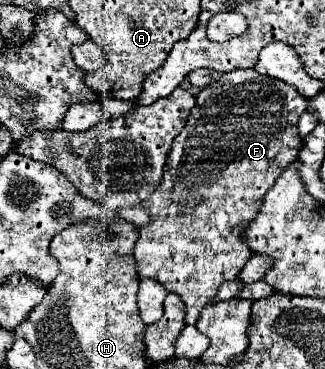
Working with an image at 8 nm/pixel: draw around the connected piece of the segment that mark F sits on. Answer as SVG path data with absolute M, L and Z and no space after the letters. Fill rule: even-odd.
M253 68L223 74L195 98L193 112L171 146L159 188L151 194L147 204L141 204L147 208L151 222L139 228L139 240L135 242L139 276L153 278L169 292L179 294L187 306L187 324L199 320L201 310L213 302L219 286L235 280L241 266L249 260L251 250L241 242L241 232L257 216L261 200L277 176L297 160L303 144L297 122L305 110L307 100L293 86L261 76Z

